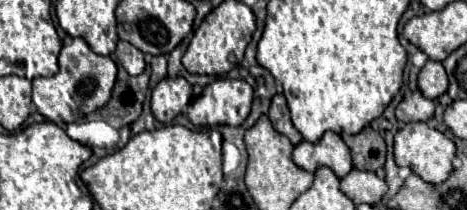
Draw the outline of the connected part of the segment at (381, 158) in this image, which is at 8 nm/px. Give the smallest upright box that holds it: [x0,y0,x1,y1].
[341,126,385,174]

